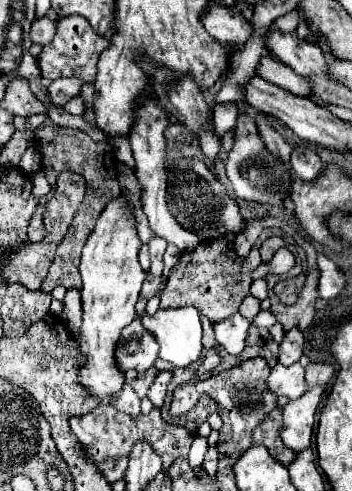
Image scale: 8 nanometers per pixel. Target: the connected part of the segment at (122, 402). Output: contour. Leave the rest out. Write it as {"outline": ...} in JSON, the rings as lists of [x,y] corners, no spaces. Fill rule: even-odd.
{"outline":[[[125,384],[121,388],[121,392],[113,398],[113,406],[119,410],[119,412],[125,412],[125,414],[131,414],[131,416],[139,416],[141,408],[139,408],[141,400],[139,396],[133,392],[133,388],[129,384]]]}

